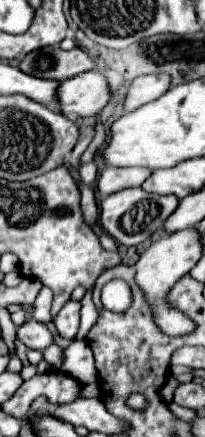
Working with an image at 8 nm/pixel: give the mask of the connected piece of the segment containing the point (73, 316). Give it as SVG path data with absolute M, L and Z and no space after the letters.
M69 300L61 312L53 318L57 330L61 336L65 338L75 338L77 330L79 330L79 310L81 310L81 300Z

